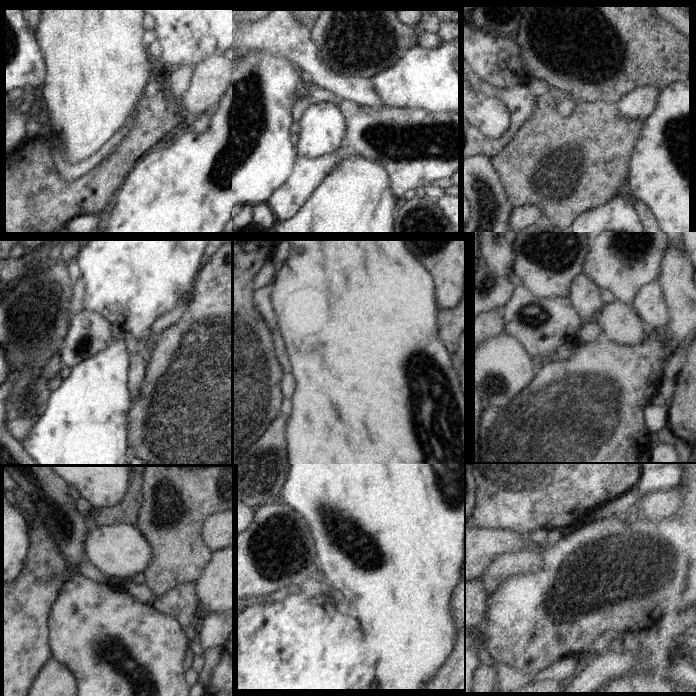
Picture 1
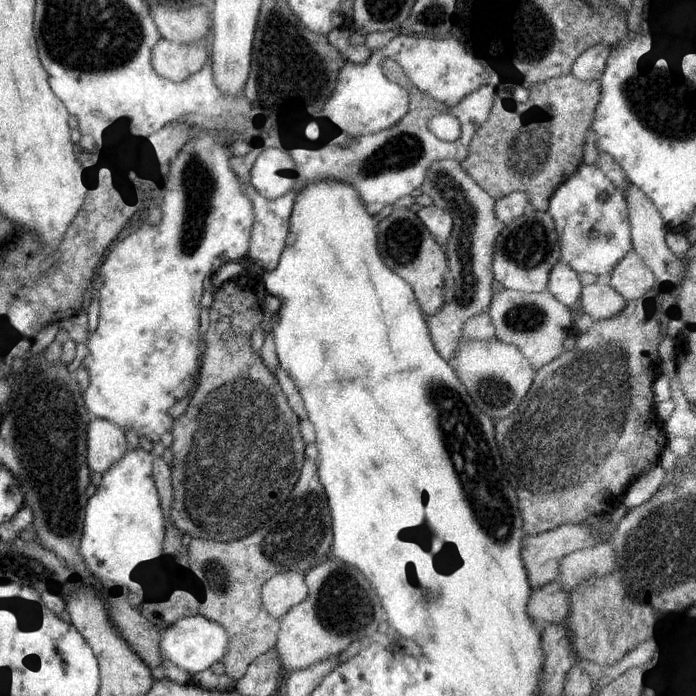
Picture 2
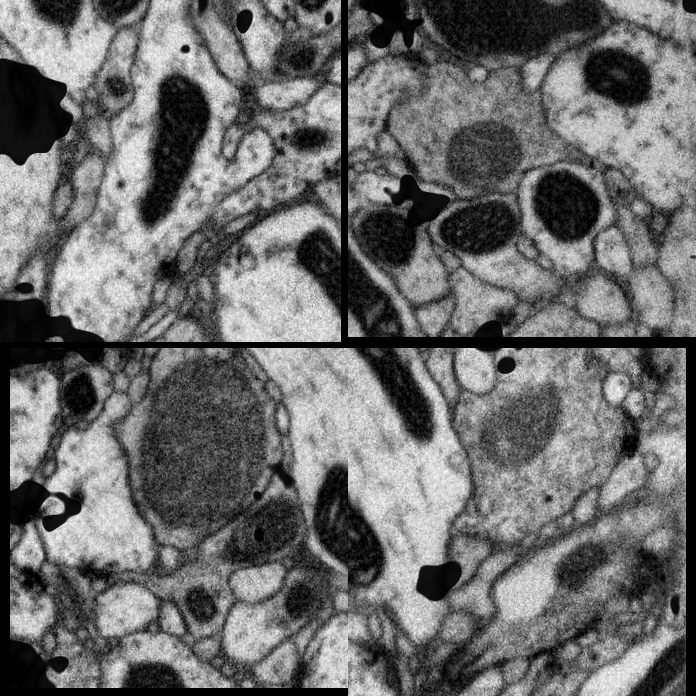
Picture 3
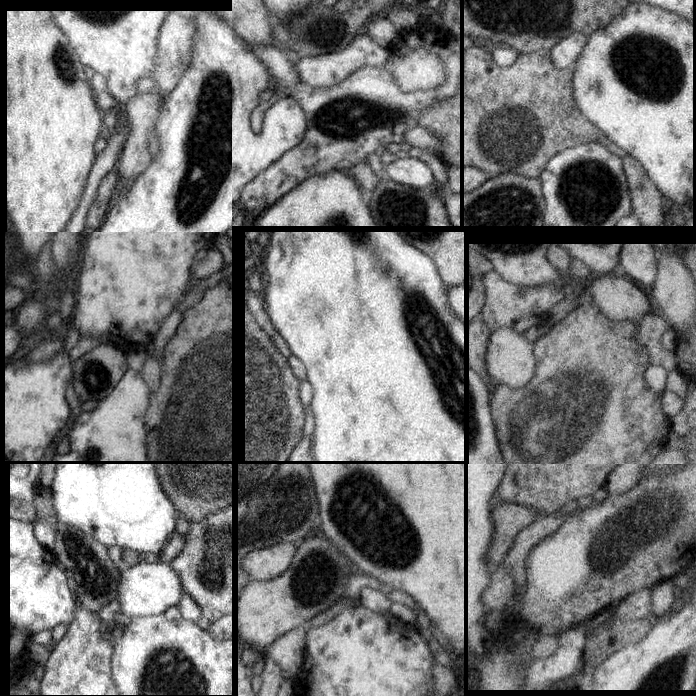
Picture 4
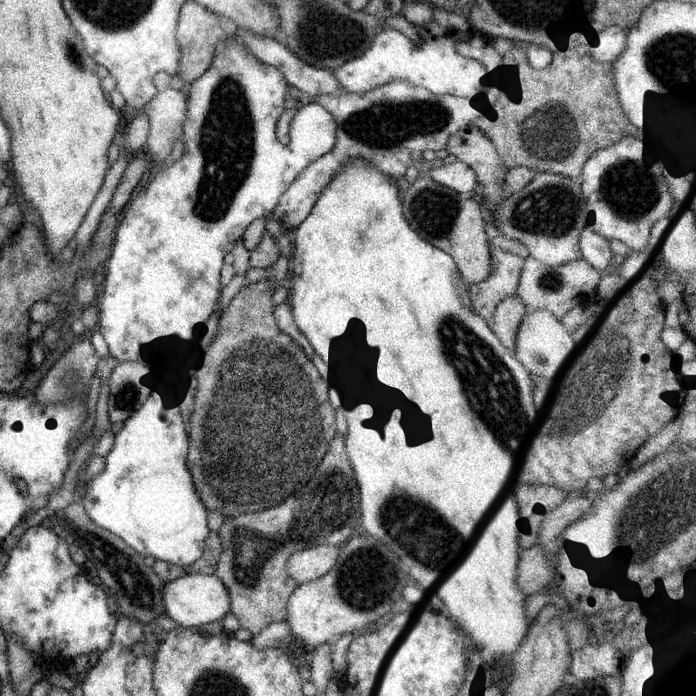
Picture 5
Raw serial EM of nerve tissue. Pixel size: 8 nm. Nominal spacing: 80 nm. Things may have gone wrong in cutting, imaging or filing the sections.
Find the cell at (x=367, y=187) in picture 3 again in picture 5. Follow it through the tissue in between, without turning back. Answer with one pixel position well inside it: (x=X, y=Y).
(x=456, y=176)

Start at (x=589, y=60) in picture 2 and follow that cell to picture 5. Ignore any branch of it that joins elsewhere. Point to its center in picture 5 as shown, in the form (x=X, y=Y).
(x=609, y=43)

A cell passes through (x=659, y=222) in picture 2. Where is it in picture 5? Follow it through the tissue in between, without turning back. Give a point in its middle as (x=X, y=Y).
(x=682, y=248)

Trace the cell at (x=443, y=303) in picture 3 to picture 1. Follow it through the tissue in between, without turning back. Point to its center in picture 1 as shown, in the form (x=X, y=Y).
(x=479, y=182)

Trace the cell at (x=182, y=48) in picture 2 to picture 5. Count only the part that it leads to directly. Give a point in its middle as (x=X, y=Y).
(x=198, y=32)

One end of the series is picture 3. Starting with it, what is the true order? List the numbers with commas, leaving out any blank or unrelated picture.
3, 4, 5, 1, 2

